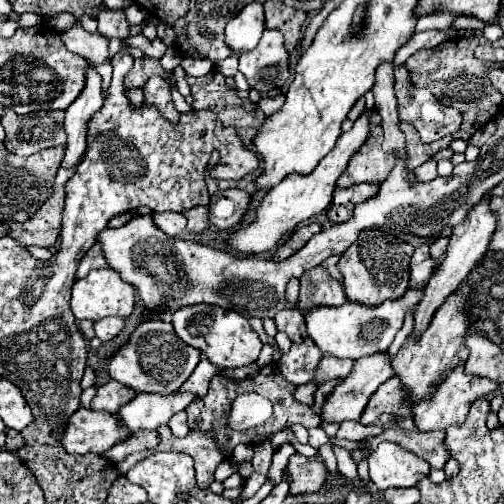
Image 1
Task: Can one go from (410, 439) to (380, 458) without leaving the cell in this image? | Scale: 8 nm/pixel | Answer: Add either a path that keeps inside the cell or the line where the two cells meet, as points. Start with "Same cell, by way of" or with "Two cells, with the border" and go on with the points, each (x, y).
Two cells, with the border (367, 458), (378, 447), (378, 444), (385, 441), (395, 442), (407, 451), (421, 456), (432, 468)

